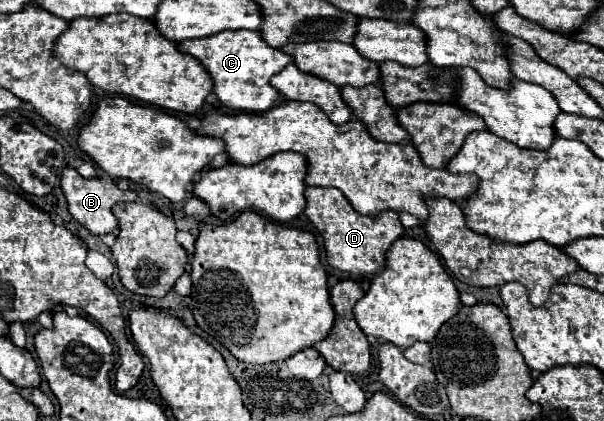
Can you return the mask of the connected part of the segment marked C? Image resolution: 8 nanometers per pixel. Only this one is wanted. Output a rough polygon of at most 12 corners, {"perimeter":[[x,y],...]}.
{"perimeter":[[256,30],[186,40],[224,106],[270,110],[294,62]]}

